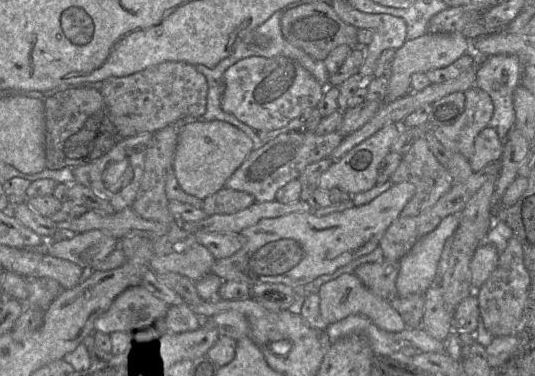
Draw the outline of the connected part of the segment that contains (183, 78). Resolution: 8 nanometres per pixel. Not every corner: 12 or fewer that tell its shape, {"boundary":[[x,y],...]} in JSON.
{"boundary":[[164,62],[101,82],[120,139],[199,118],[208,83]]}

